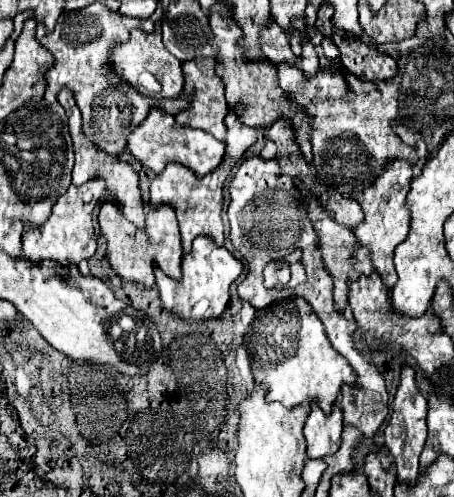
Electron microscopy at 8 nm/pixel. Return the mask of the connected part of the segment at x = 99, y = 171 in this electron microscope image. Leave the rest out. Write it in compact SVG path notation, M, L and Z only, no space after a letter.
M62 89L58 93L58 101L66 109L66 113L70 115L70 135L72 135L72 141L74 141L74 155L76 155L76 165L74 165L74 171L72 171L72 183L86 183L94 177L106 179L110 195L122 207L122 215L132 219L134 225L144 227L144 205L142 205L142 195L140 195L140 185L138 185L138 181L140 181L138 171L130 165L130 161L124 161L120 155L110 155L110 153L98 149L90 139L84 137L84 133L82 133L82 113L80 113L80 109L76 105L76 99L74 99L70 89Z

